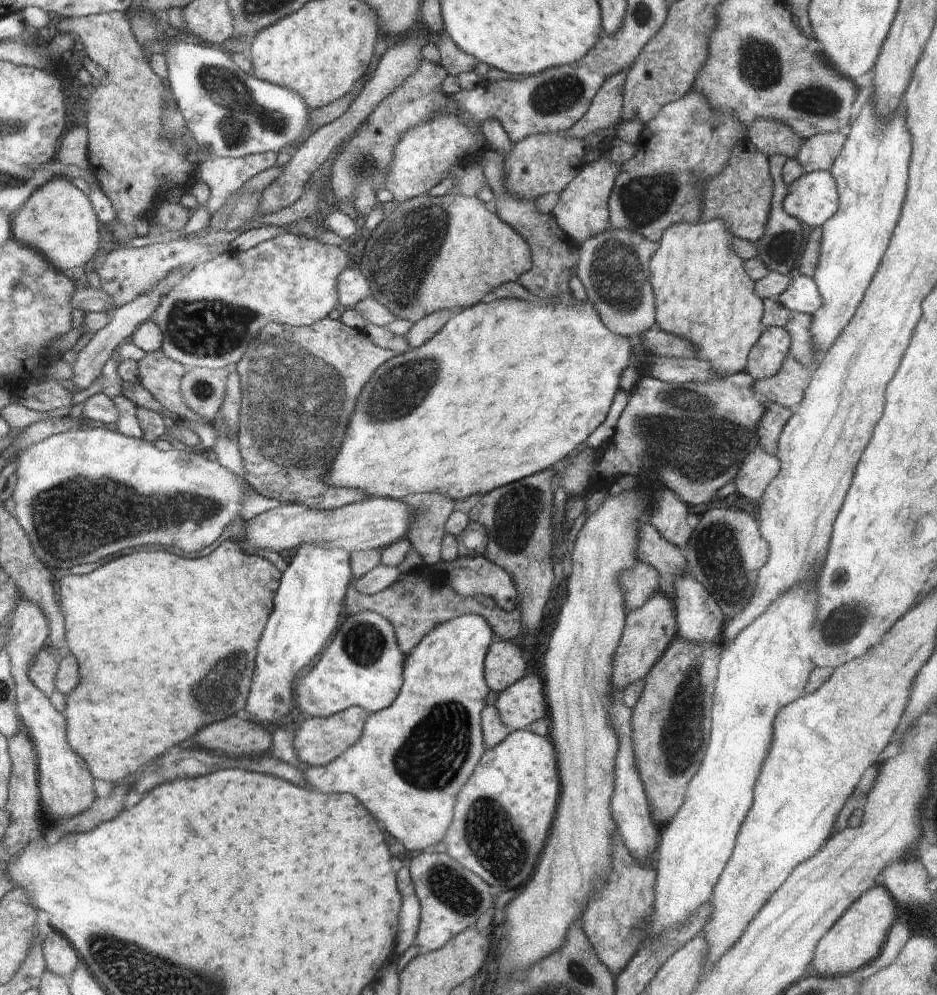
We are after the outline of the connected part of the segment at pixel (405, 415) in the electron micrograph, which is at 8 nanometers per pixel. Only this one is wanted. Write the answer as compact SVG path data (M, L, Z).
M503 298L500 300L493 300L486 302L480 302L469 308L463 308L460 312L456 312L452 317L445 322L445 325L430 339L428 342L422 344L422 346L412 348L406 352L394 355L388 362L381 364L382 368L378 367L378 376L374 376L374 380L370 380L370 388L366 388L366 392L362 392L362 404L358 404L358 416L354 416L354 420L350 420L350 436L346 436L346 444L342 444L342 456L338 456L338 464L334 468L334 472L330 472L330 486L331 487L346 487L347 489L361 490L366 497L384 497L387 499L399 499L404 500L408 495L416 493L440 493L441 495L448 495L454 502L462 501L472 494L486 494L493 491L495 488L501 486L517 483L518 480L522 480L527 476L536 474L540 471L545 471L552 466L555 466L558 462L566 459L568 454L572 452L581 442L586 441L586 438L596 430L596 426L606 418L608 410L610 410L610 404L612 404L612 398L618 390L618 384L620 384L620 372L628 366L630 362L630 344L626 338L622 338L622 335L616 334L613 330L610 330L600 318L597 310L593 305L586 300L584 303L578 302L574 299L574 305L566 305L564 300L558 301L553 299L546 305L542 303L531 303L530 301L519 301L516 299Z

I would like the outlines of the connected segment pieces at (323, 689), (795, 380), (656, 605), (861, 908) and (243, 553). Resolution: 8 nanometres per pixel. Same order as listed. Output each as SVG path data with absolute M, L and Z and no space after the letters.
M360 611L355 615L344 616L333 642L326 648L321 659L314 668L299 678L297 701L300 715L328 718L353 706L362 707L370 714L388 708L398 696L402 686L402 670L404 670L402 662L404 662L404 656L402 656L396 632L393 624L386 620L386 617L372 611Z
M786 356L781 370L776 375L756 381L754 392L763 400L795 408L803 397L810 374L810 370L795 358Z
M660 590L639 609L626 609L624 632L612 662L611 681L618 688L619 696L624 694L623 688L646 679L676 636L678 634L674 604Z
M874 886L863 892L818 941L811 962L811 973L827 977L848 975L875 961L895 923L894 920L896 920L894 899L886 887Z
M226 540L208 556L186 560L172 556L168 552L140 552L130 554L122 558L114 558L106 562L104 566L96 568L94 572L86 576L64 576L61 581L61 611L65 620L64 646L78 661L79 683L76 690L71 690L67 695L65 717L68 720L68 741L89 765L89 771L96 780L105 780L114 784L127 780L137 775L150 764L150 760L160 757L165 752L170 753L170 748L178 748L178 745L188 746L196 730L224 720L238 710L242 710L244 702L250 694L250 680L253 680L254 658L256 658L256 644L260 640L262 628L266 624L266 618L272 610L272 598L276 588L280 586L281 572L274 568L274 564L268 559L264 560L246 549L241 542Z

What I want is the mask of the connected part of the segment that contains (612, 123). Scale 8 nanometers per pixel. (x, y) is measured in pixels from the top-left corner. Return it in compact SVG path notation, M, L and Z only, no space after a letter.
M620 71L608 77L592 99L586 116L578 120L567 131L574 138L583 139L596 131L616 127L621 120L623 88L627 71Z

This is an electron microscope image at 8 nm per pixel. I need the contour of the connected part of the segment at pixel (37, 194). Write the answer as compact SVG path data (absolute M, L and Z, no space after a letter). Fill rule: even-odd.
M53 176L33 192L25 208L12 218L14 240L42 253L59 271L86 264L96 254L100 240L99 218L90 201L68 178Z

